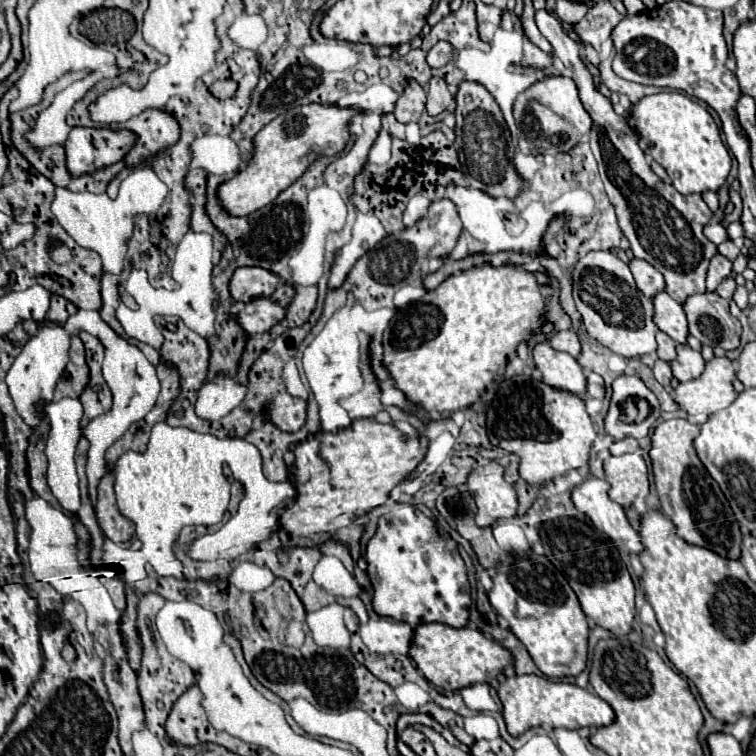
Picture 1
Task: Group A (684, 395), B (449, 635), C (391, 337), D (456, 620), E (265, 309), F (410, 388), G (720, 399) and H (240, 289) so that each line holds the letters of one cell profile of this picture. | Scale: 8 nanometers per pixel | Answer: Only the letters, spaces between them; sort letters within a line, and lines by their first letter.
A G
B
C F
D
E
H

